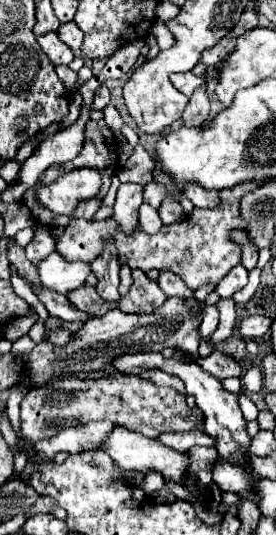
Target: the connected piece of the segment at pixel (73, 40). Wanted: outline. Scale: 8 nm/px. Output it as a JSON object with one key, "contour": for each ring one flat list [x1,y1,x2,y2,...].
{"contour":[[67,22,67,24,61,24,59,30,57,30,59,38,73,50,73,52,79,52,81,44,83,44,83,32,75,26,75,22]]}

